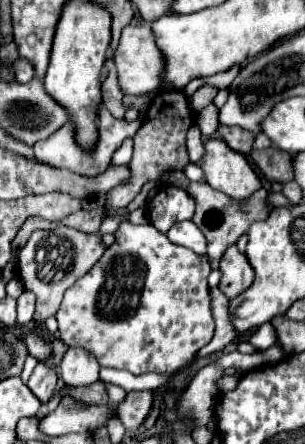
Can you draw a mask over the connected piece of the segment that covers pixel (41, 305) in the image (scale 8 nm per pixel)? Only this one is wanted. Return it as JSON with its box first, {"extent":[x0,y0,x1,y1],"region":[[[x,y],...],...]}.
{"extent":[18,227,106,327],"region":[[[58,227],[52,231],[42,231],[36,229],[26,245],[18,251],[18,277],[24,283],[24,289],[32,291],[36,295],[36,311],[34,311],[34,323],[38,327],[44,327],[46,319],[56,315],[62,295],[72,283],[88,273],[94,263],[102,257],[106,245],[102,243],[100,235],[92,233],[80,233],[70,227]]]}

